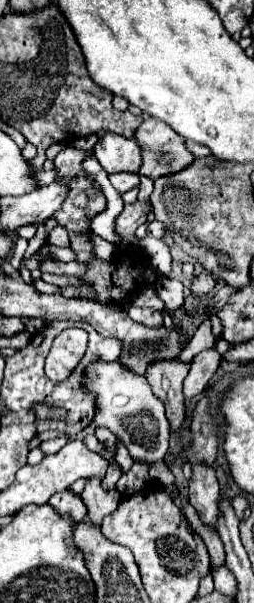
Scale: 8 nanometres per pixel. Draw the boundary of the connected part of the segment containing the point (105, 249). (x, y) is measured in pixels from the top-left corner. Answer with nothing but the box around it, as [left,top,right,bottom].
[89,231,116,261]

